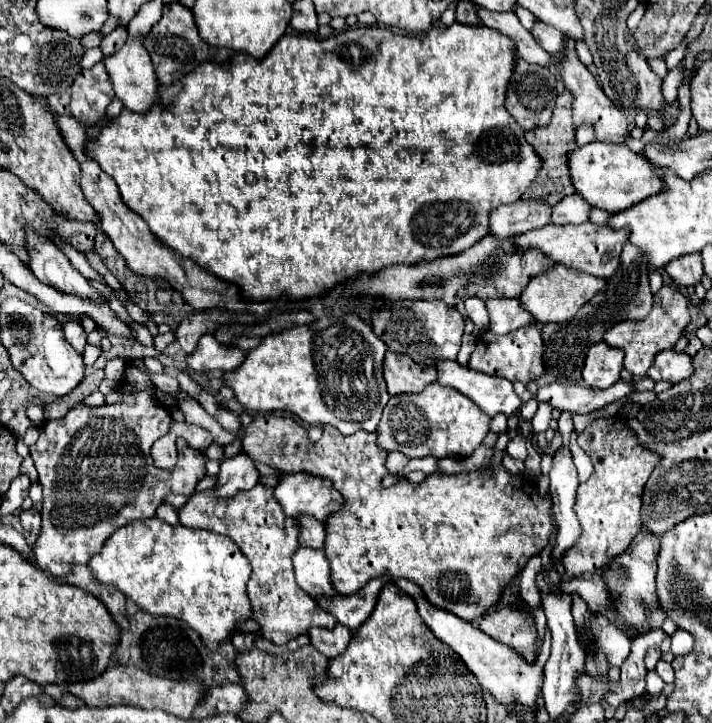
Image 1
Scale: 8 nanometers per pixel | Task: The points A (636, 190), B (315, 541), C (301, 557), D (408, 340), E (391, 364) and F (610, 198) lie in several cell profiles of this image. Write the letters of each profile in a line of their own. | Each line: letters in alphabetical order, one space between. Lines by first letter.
A F
B
C
D
E

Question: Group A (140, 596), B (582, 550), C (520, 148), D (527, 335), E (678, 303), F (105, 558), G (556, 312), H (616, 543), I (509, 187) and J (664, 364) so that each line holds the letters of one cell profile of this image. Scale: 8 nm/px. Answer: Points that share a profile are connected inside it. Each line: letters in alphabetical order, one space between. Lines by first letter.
A F
B H
C I
D
E
G
J

